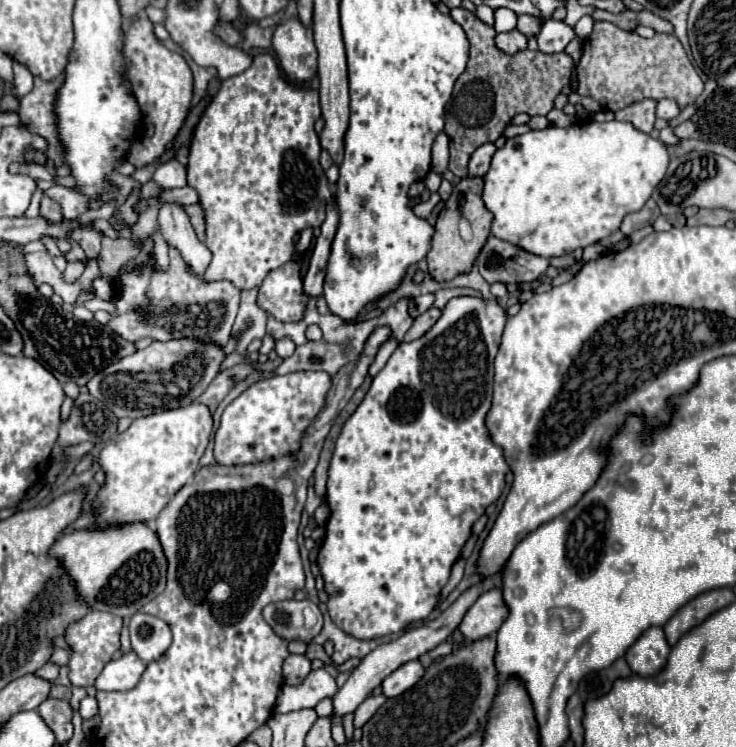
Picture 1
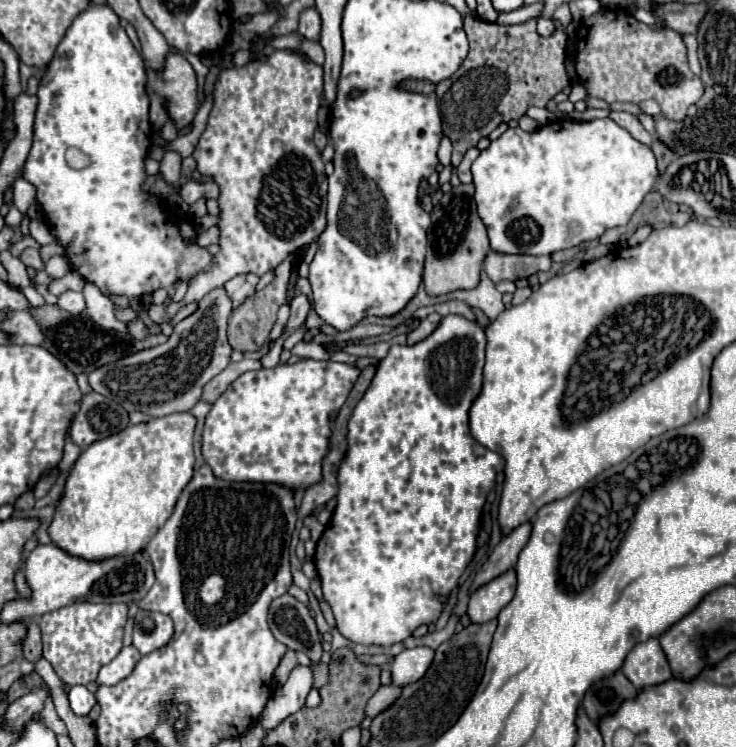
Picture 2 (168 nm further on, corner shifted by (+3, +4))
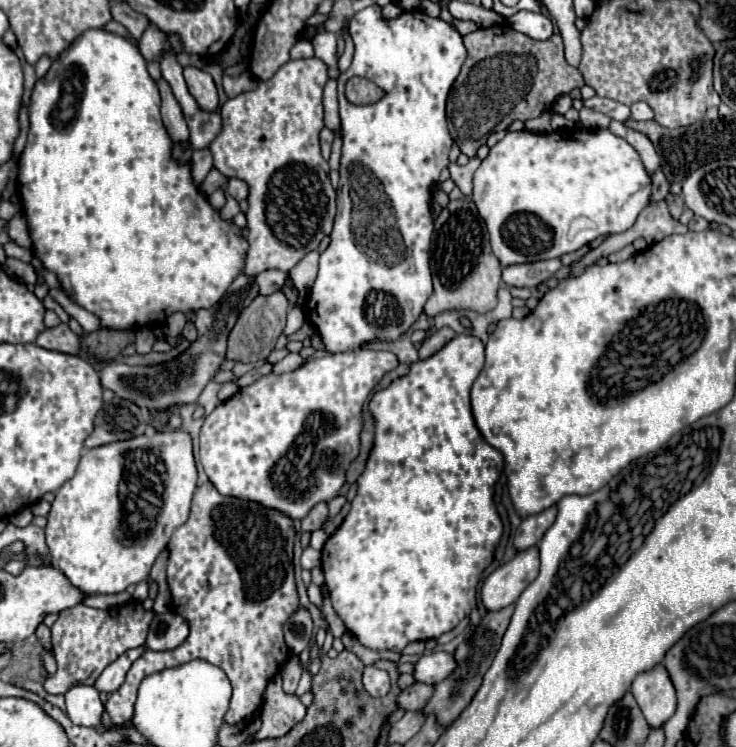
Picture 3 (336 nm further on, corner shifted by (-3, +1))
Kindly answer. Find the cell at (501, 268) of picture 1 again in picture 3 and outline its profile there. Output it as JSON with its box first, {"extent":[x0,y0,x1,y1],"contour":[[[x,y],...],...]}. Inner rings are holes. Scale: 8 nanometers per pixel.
{"extent":[502,259,562,287],"contour":[[[560,259],[510,265],[504,267],[502,281],[510,287],[538,287],[540,283],[544,283],[544,271],[546,271],[546,279],[550,279],[560,267],[562,267]]]}

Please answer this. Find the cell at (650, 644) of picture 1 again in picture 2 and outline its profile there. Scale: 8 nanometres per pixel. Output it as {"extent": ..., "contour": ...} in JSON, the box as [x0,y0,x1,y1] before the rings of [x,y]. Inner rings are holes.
{"extent":[622,638,672,688],"contour":[[[650,638],[636,644],[632,652],[626,656],[622,672],[636,688],[654,686],[666,682],[672,676],[670,664],[658,638]]]}

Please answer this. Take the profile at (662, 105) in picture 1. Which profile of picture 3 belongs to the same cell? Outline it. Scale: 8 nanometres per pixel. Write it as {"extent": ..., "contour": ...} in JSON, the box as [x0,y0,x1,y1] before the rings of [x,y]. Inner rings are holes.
{"extent":[630,103,654,121],"contour":[[[634,103],[632,107],[630,107],[630,119],[634,119],[634,121],[648,121],[648,119],[654,119],[654,113],[652,113],[652,109],[646,105],[646,103]]]}

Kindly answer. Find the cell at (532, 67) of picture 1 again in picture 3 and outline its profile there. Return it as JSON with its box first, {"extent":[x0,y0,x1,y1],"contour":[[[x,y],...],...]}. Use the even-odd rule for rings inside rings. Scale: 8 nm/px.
{"extent":[446,23,584,157],"contour":[[[506,23],[476,29],[464,37],[464,45],[468,57],[448,95],[446,117],[452,139],[468,157],[476,155],[478,147],[486,141],[488,133],[496,129],[496,125],[498,131],[502,131],[516,119],[534,119],[548,111],[558,95],[570,93],[572,89],[584,85],[582,73],[566,63],[562,37],[558,33],[546,41],[536,41],[514,31]],[[498,55],[510,55],[512,65],[492,65]],[[516,55],[524,55],[524,65],[516,65]]]}

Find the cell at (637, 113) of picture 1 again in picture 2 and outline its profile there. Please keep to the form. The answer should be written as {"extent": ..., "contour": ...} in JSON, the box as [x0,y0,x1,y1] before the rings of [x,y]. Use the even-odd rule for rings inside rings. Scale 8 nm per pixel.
{"extent":[610,112,652,144],"contour":[[[610,112],[610,118],[616,122],[616,124],[620,124],[622,128],[626,128],[636,140],[640,140],[640,142],[644,142],[644,144],[652,144],[652,136],[644,130],[644,126],[640,124],[640,120],[638,120],[638,116],[636,114],[630,114],[630,112]]]}

